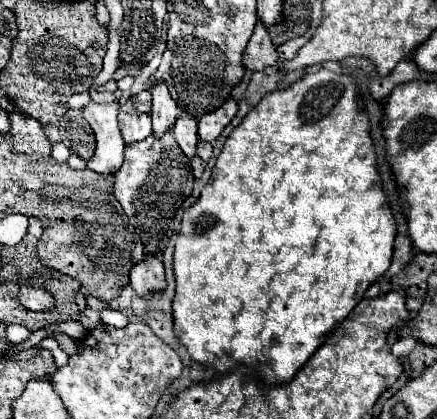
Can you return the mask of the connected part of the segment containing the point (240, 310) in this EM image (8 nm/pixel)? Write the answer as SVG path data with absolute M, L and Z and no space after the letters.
M332 70L310 72L292 86L284 90L268 92L256 108L252 110L228 136L208 186L202 188L198 202L184 214L182 228L176 240L174 252L174 276L176 276L176 296L174 308L174 330L180 342L188 348L192 360L214 366L216 374L232 372L240 362L246 366L256 366L264 384L286 384L292 376L306 364L306 360L316 352L326 336L354 310L354 306L364 298L364 292L390 268L394 240L396 240L396 220L388 204L388 196L382 190L382 178L378 174L376 150L370 136L370 118L366 106L360 98L358 84L352 76Z

